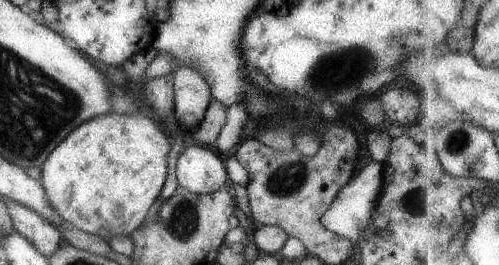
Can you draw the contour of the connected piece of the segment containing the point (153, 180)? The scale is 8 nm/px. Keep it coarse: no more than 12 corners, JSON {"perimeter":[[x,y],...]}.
{"perimeter":[[89,118],[42,164],[47,202],[106,241],[158,203],[172,144]]}

